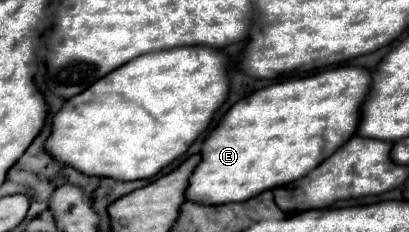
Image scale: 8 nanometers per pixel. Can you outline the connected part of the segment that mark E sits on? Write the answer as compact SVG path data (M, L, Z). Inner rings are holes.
M338 66L332 70L322 70L312 76L270 84L238 100L204 140L202 162L196 166L186 192L188 200L200 204L244 202L264 190L274 190L278 186L300 180L300 176L312 172L318 164L322 164L328 156L332 156L356 134L362 104L368 96L370 84L372 70L362 66Z

